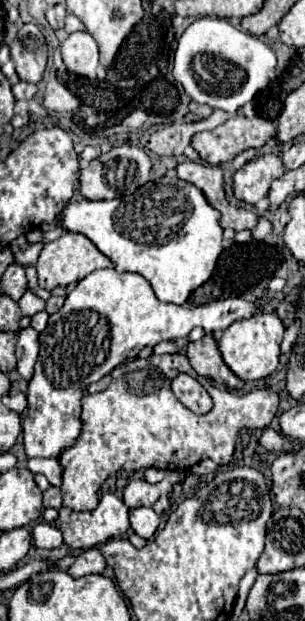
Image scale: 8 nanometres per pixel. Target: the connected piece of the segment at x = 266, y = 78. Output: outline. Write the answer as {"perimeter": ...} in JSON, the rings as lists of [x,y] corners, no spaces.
{"perimeter":[[[200,17],[182,33],[172,73],[192,101],[236,113],[236,109],[252,101],[252,97],[270,83],[270,73],[274,69],[276,55],[264,41],[236,29],[226,19]]]}

